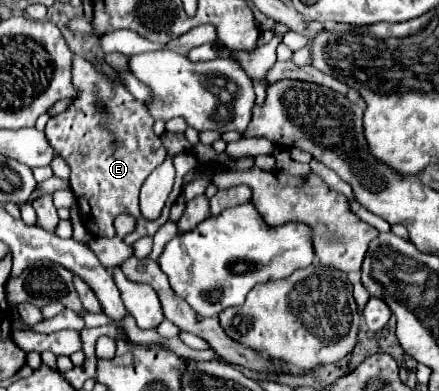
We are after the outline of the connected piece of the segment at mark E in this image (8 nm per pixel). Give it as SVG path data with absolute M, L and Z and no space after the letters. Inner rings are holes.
M78 55L72 59L72 85L78 91L76 97L64 113L46 123L44 135L52 149L70 165L70 189L76 197L84 225L94 237L114 237L114 219L120 213L130 213L138 219L138 233L126 235L124 243L134 245L140 237L152 237L168 221L170 207L182 193L184 175L202 169L200 159L194 153L180 153L174 157L176 183L170 199L166 201L158 219L144 219L138 207L140 187L146 177L166 159L166 149L162 147L160 137L156 137L152 131L154 119L148 115L148 111L144 111L144 103L136 101L126 87Z

